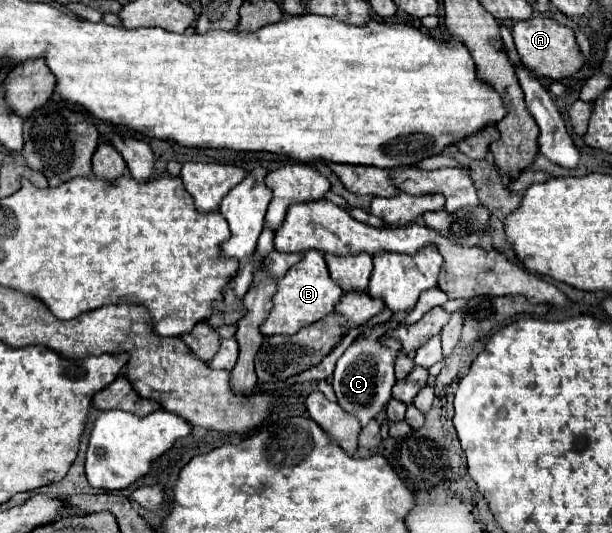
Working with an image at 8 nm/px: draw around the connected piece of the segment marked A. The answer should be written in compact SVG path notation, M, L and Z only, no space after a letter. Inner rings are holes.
M532 17L528 21L516 21L512 25L512 37L522 63L538 77L550 77L558 81L574 75L574 71L578 71L584 63L574 39L574 31L570 27L556 23L550 17Z

